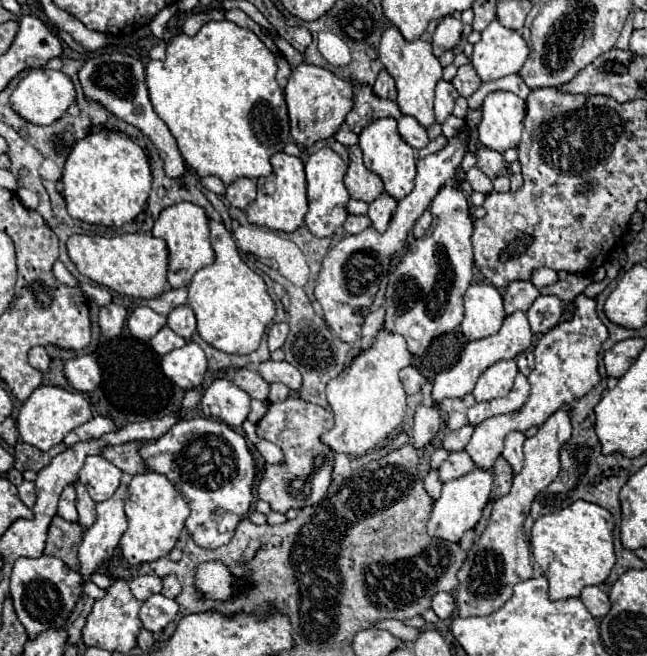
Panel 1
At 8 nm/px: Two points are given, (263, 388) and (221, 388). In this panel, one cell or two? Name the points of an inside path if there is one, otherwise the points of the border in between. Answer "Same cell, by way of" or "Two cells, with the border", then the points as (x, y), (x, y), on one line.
Two cells, with the border (229, 376), (240, 389), (244, 389), (250, 395), (251, 400)

